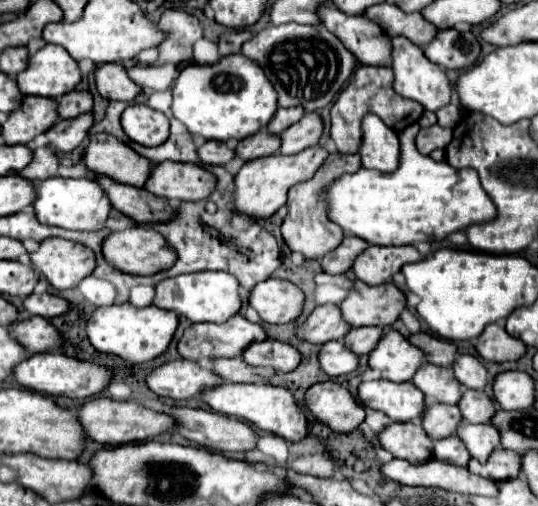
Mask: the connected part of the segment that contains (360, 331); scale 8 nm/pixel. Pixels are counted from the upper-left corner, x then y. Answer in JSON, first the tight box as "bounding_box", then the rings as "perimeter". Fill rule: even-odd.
{"bounding_box":[345,326,383,354],"perimeter":[[[373,326],[373,328],[353,328],[347,336],[345,336],[345,346],[349,350],[353,350],[355,354],[371,354],[371,350],[375,348],[375,344],[381,340],[383,336],[383,328]]]}

